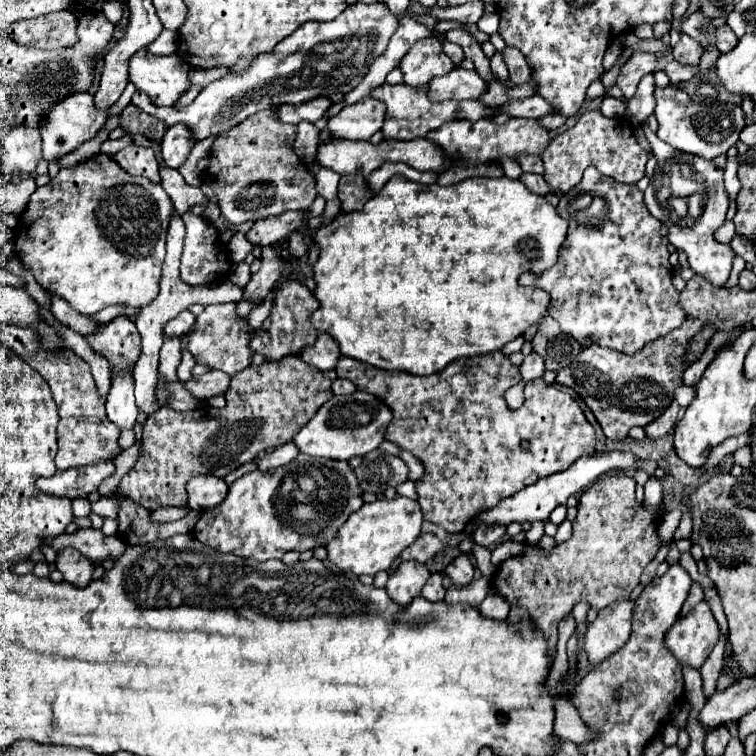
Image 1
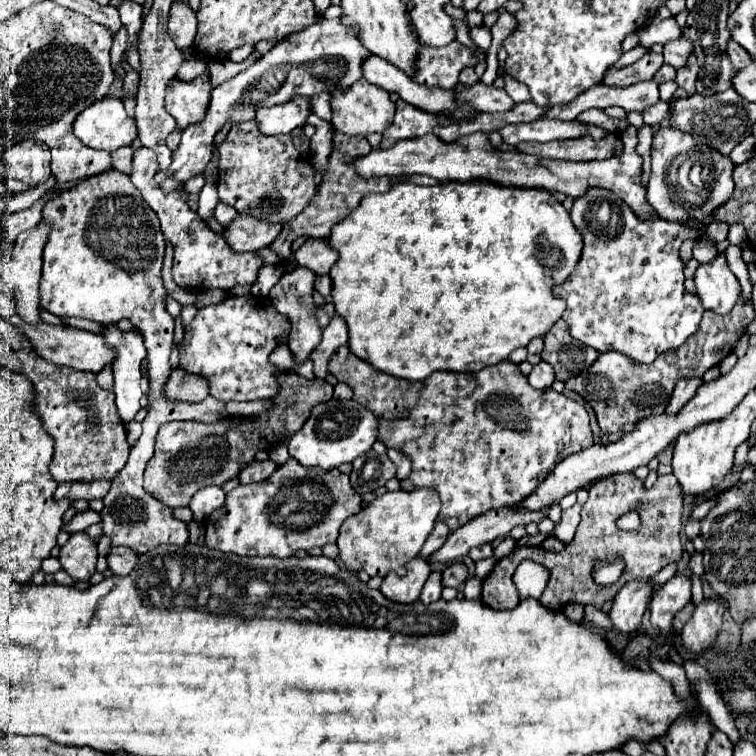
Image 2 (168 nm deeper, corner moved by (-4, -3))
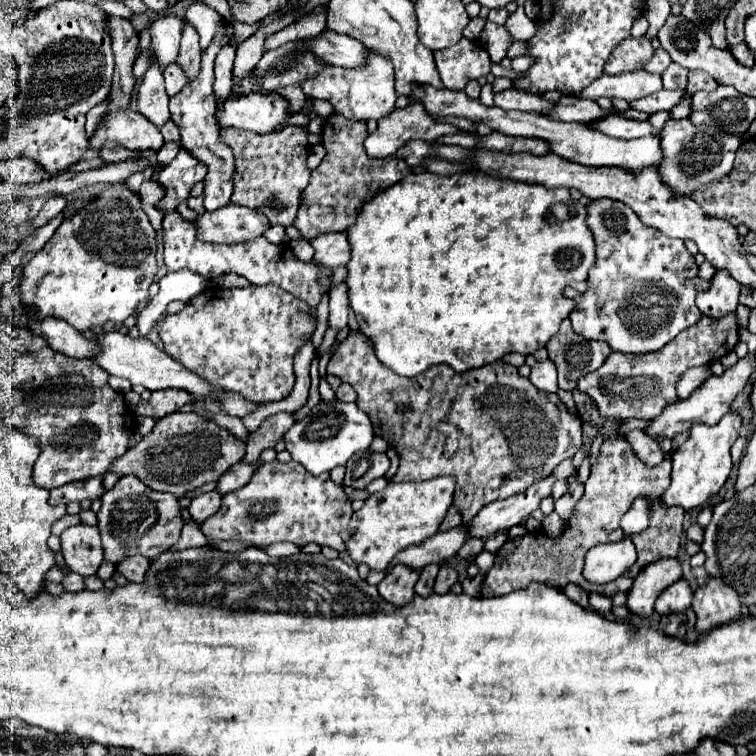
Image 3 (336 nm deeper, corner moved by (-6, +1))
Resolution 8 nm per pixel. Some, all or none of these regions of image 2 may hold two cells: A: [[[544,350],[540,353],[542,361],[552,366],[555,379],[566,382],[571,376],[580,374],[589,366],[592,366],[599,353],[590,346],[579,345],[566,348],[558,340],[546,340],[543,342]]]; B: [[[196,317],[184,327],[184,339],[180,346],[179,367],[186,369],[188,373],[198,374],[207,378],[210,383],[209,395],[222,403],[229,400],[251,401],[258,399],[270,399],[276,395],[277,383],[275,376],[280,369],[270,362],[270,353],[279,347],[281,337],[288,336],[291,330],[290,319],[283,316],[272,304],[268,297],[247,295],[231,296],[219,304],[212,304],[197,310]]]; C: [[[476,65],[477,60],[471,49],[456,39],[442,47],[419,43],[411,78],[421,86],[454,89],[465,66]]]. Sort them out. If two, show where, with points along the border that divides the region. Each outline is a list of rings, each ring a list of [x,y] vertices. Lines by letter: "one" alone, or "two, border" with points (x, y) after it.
A: one
B: one
C: one

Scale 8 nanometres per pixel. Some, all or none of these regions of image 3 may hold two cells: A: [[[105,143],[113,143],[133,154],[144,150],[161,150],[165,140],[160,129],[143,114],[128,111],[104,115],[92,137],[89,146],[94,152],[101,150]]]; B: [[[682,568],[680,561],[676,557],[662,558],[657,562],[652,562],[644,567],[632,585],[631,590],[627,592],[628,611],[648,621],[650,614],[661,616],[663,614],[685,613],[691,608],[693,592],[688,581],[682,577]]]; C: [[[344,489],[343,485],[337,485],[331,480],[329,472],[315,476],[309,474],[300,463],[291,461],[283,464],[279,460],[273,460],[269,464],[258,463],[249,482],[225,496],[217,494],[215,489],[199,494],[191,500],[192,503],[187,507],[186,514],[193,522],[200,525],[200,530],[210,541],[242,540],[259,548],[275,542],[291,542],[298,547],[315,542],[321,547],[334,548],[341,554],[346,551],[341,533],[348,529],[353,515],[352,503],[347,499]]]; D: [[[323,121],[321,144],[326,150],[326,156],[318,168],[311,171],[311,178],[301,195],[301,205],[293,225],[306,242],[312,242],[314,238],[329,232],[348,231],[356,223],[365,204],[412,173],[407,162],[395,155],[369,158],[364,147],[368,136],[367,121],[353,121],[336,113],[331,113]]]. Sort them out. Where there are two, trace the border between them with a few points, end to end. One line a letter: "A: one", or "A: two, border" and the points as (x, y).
A: one
B: two, border (682, 578), (672, 583), (655, 600), (655, 613)
C: two, border (222, 496), (217, 510), (200, 525)
D: one

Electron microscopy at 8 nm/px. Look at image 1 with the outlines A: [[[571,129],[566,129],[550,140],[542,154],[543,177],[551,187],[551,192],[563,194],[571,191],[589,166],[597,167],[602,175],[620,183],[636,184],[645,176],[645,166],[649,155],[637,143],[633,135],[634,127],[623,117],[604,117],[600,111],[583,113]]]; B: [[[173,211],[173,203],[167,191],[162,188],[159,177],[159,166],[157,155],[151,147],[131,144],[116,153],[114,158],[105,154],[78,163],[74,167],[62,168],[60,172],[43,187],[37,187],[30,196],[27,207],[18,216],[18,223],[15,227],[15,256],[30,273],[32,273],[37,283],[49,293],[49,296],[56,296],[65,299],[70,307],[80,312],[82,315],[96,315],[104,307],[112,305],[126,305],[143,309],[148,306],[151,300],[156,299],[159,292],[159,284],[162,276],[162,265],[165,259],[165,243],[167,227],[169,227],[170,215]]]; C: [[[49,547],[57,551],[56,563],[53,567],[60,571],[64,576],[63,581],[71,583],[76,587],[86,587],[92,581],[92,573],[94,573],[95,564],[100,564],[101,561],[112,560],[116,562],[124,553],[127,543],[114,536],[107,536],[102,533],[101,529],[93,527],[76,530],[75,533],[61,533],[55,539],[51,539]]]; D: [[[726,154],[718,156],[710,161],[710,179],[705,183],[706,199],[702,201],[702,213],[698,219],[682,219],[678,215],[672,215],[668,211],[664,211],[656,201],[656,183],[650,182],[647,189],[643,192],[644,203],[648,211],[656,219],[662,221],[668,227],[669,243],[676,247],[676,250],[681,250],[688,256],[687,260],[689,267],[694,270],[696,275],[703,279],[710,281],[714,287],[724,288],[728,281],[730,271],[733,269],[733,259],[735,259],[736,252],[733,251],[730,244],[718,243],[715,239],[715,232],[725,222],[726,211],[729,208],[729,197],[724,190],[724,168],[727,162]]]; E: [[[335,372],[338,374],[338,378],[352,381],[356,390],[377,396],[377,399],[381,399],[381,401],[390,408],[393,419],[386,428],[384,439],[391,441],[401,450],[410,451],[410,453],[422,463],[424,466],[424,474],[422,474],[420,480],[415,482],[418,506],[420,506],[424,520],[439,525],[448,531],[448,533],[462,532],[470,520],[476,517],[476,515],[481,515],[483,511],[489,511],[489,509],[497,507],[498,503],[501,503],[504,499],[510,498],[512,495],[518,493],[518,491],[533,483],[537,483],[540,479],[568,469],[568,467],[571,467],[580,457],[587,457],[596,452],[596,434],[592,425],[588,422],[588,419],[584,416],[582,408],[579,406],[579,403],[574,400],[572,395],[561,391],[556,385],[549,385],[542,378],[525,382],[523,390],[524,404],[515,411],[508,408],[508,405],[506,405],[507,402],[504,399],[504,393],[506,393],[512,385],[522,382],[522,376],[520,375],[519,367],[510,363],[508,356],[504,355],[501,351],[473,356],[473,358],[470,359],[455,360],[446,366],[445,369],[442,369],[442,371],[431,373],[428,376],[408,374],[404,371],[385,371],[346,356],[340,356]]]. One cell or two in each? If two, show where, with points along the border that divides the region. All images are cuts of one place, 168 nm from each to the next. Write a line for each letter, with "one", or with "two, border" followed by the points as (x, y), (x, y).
A: one
B: two, border (113, 158), (128, 173), (144, 176), (153, 183), (160, 184)
C: two, border (57, 551), (65, 546), (72, 546), (95, 563)
D: one
E: one

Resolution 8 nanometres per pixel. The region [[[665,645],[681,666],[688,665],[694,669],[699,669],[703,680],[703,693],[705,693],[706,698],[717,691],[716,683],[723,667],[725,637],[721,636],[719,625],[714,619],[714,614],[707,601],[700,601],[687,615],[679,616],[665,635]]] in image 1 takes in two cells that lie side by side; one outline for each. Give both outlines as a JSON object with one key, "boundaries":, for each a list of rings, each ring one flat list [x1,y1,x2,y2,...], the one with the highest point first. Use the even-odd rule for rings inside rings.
{"boundaries":[[[702,600,687,615,679,616,678,620,674,622,674,625,665,635,665,645,674,654,674,658,680,662,681,666,688,665,694,669,700,669,715,645,718,644,719,637,721,637,719,625,714,619,709,603]],[[721,636,719,637,718,644,715,645,710,656,708,656,708,659,706,659,705,663,699,669,703,680,703,693,705,693,706,698,717,691,716,683,722,671,724,653,725,637]]]}

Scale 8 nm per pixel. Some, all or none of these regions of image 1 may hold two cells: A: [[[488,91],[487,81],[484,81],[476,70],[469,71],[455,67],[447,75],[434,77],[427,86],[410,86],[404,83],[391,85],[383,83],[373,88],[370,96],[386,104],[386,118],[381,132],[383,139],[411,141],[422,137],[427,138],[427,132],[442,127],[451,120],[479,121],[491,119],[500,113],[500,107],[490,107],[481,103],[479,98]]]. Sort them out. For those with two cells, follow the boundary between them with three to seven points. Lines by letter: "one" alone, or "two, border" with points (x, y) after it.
A: two, border (427, 86), (427, 96), (433, 101), (449, 98), (478, 100)

